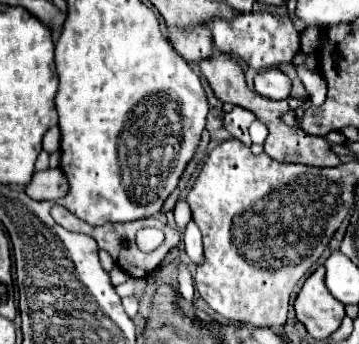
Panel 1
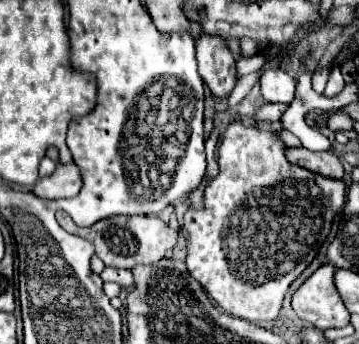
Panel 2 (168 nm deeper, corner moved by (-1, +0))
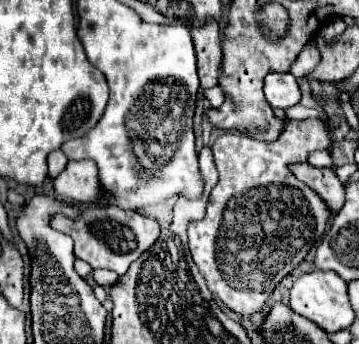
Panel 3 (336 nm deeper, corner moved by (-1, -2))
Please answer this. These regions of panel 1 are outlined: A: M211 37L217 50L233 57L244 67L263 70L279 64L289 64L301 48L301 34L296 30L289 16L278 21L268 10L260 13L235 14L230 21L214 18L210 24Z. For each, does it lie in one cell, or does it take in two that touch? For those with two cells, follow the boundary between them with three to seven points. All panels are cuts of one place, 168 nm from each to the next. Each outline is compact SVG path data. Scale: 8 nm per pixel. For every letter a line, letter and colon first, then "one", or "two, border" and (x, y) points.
A: one

